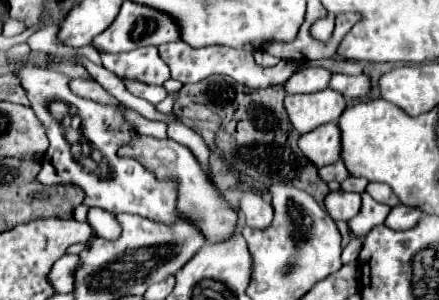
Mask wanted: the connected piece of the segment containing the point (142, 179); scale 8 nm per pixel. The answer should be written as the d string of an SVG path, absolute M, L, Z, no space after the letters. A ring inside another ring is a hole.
M27 68L21 70L21 80L23 86L27 84L31 108L47 128L51 142L43 156L39 182L45 186L79 184L85 190L87 206L101 206L113 214L141 214L163 224L173 222L177 184L173 180L159 180L155 172L147 170L139 160L121 158L117 154L117 150L123 144L129 144L137 134L135 126L125 120L119 106L95 104L93 100L73 94L69 76L63 72Z

